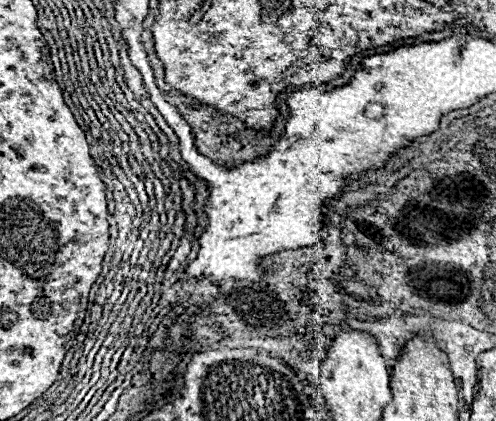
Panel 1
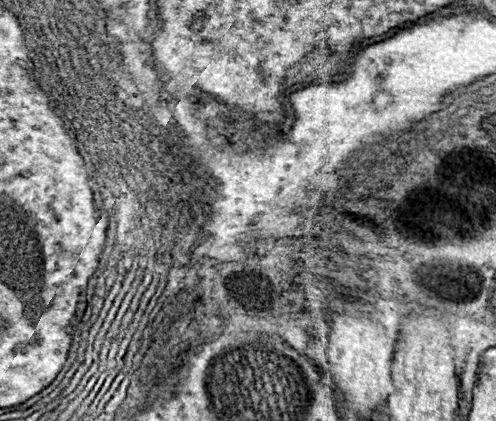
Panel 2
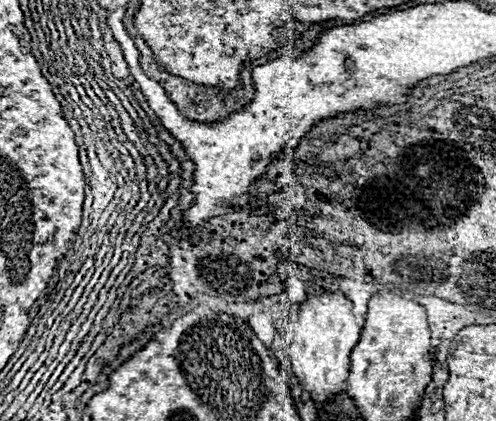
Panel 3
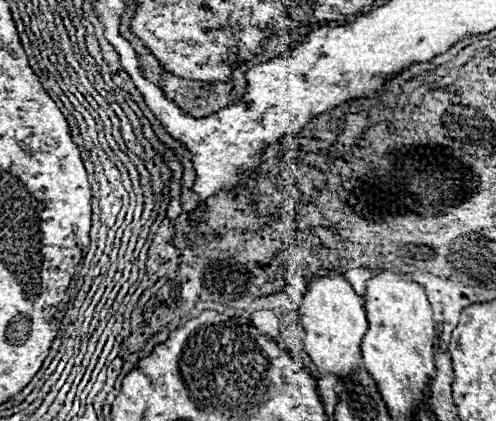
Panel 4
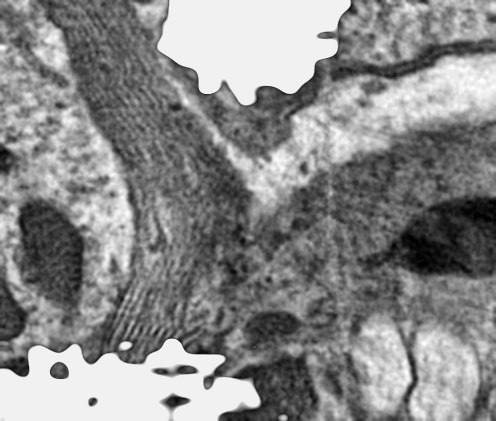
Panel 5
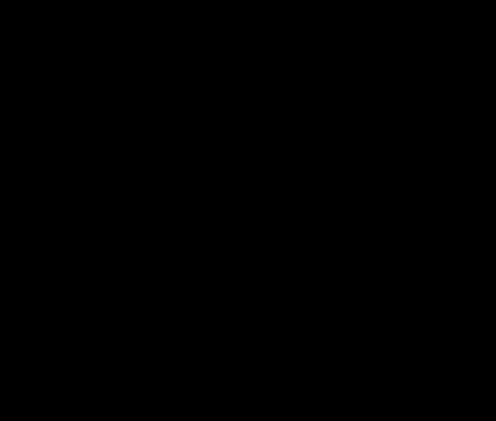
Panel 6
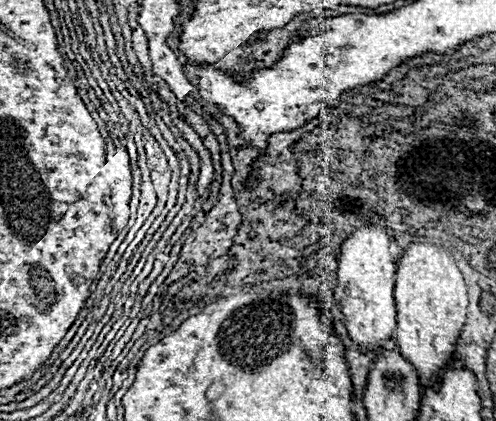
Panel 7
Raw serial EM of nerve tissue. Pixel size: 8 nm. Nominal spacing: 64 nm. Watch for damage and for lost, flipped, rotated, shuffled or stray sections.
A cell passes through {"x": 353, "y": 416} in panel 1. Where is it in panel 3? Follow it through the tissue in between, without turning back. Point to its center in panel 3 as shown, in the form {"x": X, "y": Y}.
{"x": 325, "y": 334}

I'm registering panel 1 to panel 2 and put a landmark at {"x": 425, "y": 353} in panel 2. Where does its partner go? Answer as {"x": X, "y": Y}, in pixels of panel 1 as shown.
{"x": 422, "y": 358}

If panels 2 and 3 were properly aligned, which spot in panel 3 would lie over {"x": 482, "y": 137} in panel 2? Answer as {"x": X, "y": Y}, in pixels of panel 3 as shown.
{"x": 451, "y": 131}

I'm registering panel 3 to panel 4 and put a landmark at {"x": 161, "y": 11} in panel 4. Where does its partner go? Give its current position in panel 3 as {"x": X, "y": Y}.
{"x": 173, "y": 11}

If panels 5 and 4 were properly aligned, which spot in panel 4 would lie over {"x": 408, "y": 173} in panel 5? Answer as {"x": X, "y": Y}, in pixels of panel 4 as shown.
{"x": 361, "y": 117}

